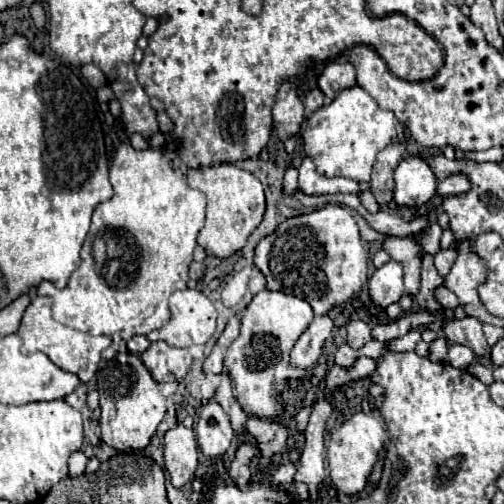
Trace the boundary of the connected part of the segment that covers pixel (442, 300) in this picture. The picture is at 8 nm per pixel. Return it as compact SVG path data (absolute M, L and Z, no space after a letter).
M441 284L441 286L435 288L435 300L437 300L443 308L451 308L451 310L455 310L455 308L459 306L457 296L455 296L451 290L447 290L445 284Z

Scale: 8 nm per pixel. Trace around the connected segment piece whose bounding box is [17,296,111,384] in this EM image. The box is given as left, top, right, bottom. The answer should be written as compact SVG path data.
M41 296L31 300L31 304L27 306L17 334L23 340L23 352L47 354L55 366L59 366L65 372L77 374L83 384L87 384L95 376L99 368L101 352L111 344L109 336L91 336L87 332L79 332L79 330L67 328L61 322L57 322L51 316L51 298L41 298Z

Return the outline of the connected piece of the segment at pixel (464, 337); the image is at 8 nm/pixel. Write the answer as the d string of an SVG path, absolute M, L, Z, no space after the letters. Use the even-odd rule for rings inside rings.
M465 316L463 320L447 322L445 324L445 336L453 344L469 346L477 358L481 358L489 348L485 342L483 330L481 330L481 322L477 322L475 318L469 318L469 316Z

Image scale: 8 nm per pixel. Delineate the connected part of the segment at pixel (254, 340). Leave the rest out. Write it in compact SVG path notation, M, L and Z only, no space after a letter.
M261 290L247 304L241 318L241 334L229 346L225 356L225 368L235 382L235 398L245 414L275 418L283 412L277 404L277 396L285 388L287 380L303 376L303 370L289 366L289 352L311 320L313 308L305 300L283 292Z

